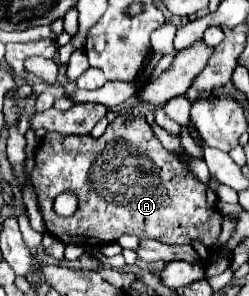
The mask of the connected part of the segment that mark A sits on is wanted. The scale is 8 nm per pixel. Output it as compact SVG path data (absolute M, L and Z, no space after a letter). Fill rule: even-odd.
M118 115L104 131L104 135L100 137L100 141L94 141L90 135L58 135L58 133L48 133L44 139L42 139L42 147L36 149L36 155L34 155L34 191L40 199L40 213L44 217L44 225L48 229L48 233L52 237L56 237L58 241L62 241L64 245L68 243L80 243L82 247L100 247L100 245L106 245L110 241L116 241L120 235L136 235L138 239L146 237L146 239L158 239L162 243L168 243L168 245L192 245L194 241L200 241L206 245L206 249L210 251L210 255L216 255L218 249L216 249L216 241L220 237L220 231L222 231L222 215L218 209L208 209L206 205L206 185L202 181L196 179L196 175L188 169L188 157L184 155L178 155L178 153L170 153L168 149L164 147L144 147L144 141L152 141L150 139L150 125L144 123L144 117L142 115ZM64 191L72 191L76 193L78 197L78 207L74 211L72 217L58 217L56 211L52 209L52 203L54 199L64 193Z

